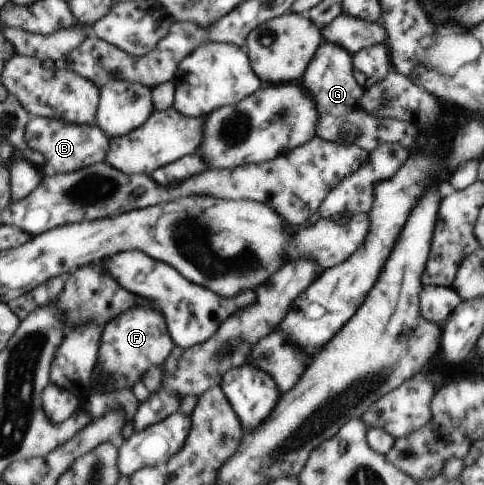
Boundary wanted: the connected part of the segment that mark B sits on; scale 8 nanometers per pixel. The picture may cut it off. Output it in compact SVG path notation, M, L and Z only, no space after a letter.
M33 116L28 125L26 125L25 138L30 149L44 156L45 164L42 168L44 175L48 177L52 177L52 175L57 173L78 171L78 169L90 167L90 165L95 163L104 163L107 153L110 151L110 138L95 123L94 125L74 125L74 123L66 123L66 121L58 121L58 119Z

